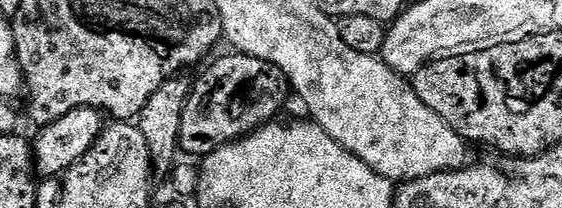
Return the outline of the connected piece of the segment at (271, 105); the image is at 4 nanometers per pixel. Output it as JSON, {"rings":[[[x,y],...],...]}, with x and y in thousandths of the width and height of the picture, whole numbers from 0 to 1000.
{"rings":[[[407,264],[415,269],[390,274],[342,409],[322,611],[320,726],[336,745],[331,755],[363,760],[399,692],[415,692],[468,601],[491,582],[507,476],[518,462],[514,385],[496,317],[452,269]]]}

